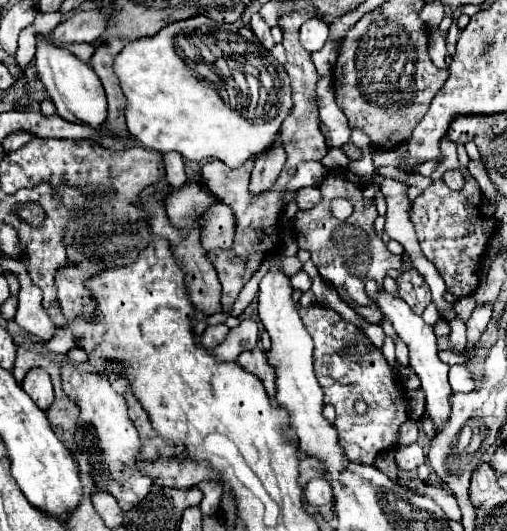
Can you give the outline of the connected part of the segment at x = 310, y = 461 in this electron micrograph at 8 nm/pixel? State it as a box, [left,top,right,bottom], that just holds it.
[299,457,327,485]

